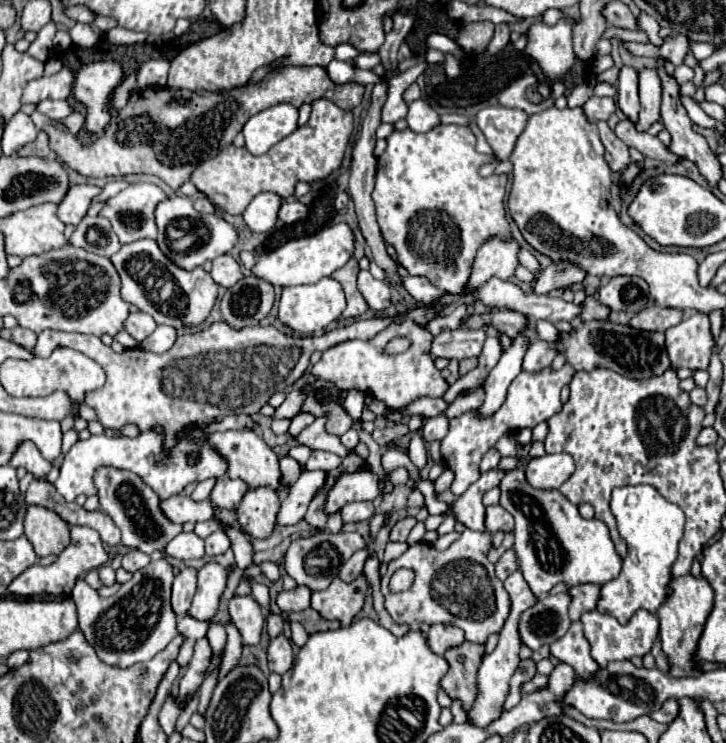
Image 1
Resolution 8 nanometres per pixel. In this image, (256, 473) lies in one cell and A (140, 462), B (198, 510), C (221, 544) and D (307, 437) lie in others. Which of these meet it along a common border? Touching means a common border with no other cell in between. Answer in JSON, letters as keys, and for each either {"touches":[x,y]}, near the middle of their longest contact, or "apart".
{"A":{"touches":[219,454]},"B":"apart","C":"apart","D":"apart"}

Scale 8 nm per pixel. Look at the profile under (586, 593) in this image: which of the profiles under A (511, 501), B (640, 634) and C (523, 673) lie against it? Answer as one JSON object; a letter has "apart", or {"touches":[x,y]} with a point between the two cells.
{"A":{"touches":[585,584]},"B":{"touches":[586,612]},"C":"apart"}

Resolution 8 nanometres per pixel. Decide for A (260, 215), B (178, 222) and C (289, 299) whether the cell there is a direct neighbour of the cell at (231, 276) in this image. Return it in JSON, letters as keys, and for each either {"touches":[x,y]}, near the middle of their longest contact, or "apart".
{"A":"apart","B":{"touches":[222,254]},"C":"apart"}

